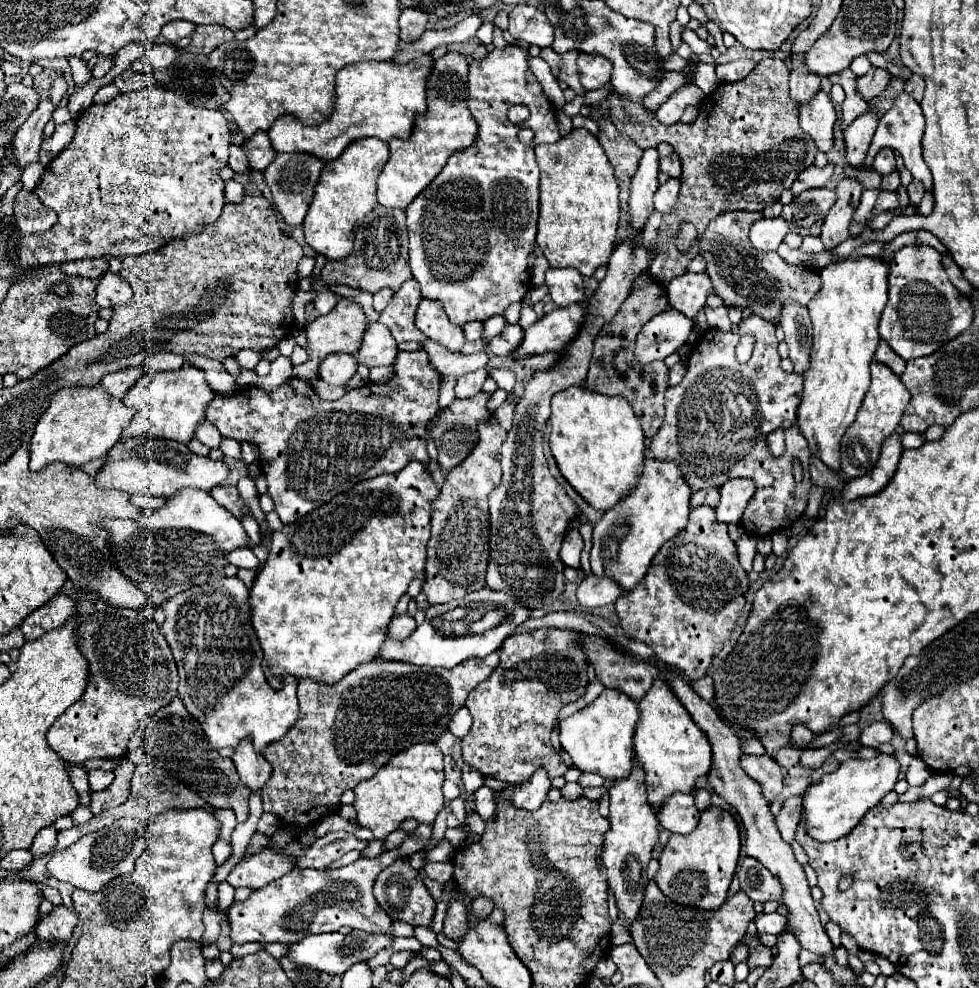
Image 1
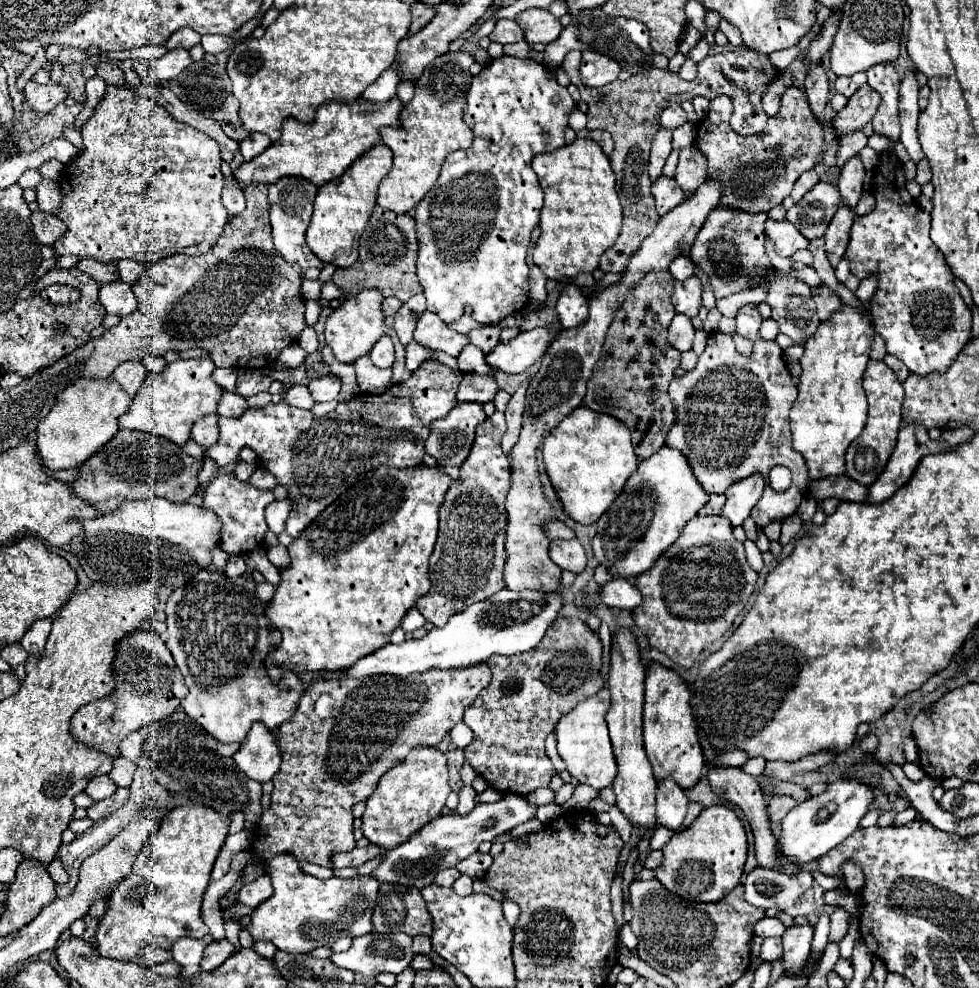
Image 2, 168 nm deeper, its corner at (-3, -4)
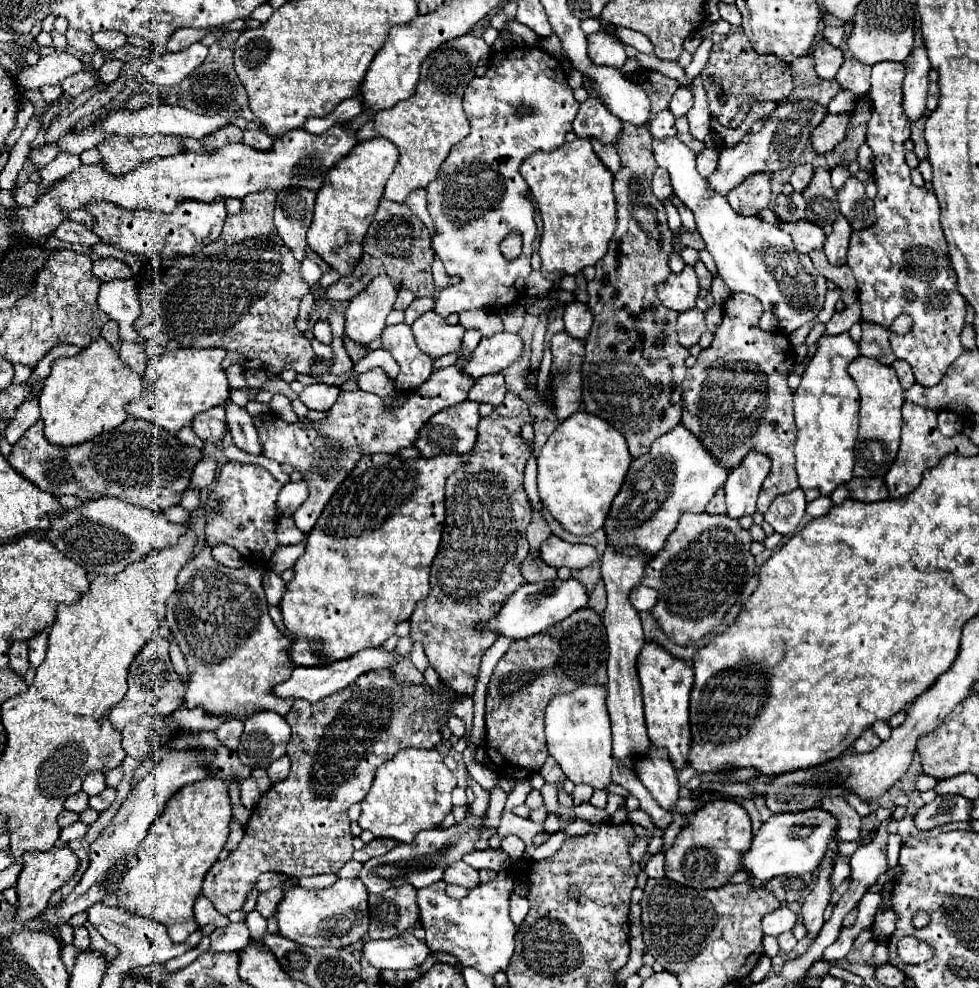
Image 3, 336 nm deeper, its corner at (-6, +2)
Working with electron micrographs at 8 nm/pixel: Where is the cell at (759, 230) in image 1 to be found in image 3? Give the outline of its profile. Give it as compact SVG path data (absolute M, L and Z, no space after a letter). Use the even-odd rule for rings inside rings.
M811 221L801 223L779 223L783 231L787 231L793 239L793 245L799 253L811 253L815 249L821 249L825 243L825 233L819 225Z

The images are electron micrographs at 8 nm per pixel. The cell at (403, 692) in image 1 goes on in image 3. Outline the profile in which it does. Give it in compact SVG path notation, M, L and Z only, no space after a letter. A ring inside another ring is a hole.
M375 669L375 671L367 671L363 673L363 677L359 677L359 681L353 681L347 689L343 689L343 693L333 693L331 697L325 697L323 701L317 701L315 705L307 705L307 701L293 701L293 707L291 711L287 713L287 723L291 727L291 739L287 743L287 757L291 759L291 771L287 775L287 779L279 781L279 783L273 783L271 789L267 793L261 795L261 799L257 801L253 813L251 813L251 819L249 823L245 825L245 835L241 839L241 843L237 845L235 851L229 853L227 859L219 859L211 871L205 875L205 881L203 881L203 889L201 889L201 895L207 897L213 907L227 915L231 911L237 911L243 907L243 903L247 901L247 895L253 891L255 883L259 881L259 875L261 873L267 873L267 871L275 871L275 873L283 873L283 875L289 875L289 877L313 877L313 875L325 875L325 873L337 873L353 855L353 845L351 845L351 831L349 831L349 819L347 819L347 809L353 805L353 803L359 803L365 799L365 795L369 793L371 789L371 783L375 779L375 771L379 765L383 765L385 761L393 759L395 753L399 753L399 749L407 749L407 747L415 747L415 749L435 749L437 743L441 741L441 735L439 735L439 725L445 725L445 721L449 719L449 705L455 701L457 693L453 689L447 689L447 685L441 683L439 691L431 691L431 687L427 685L411 685L411 683L397 683L393 679L393 675L385 669Z

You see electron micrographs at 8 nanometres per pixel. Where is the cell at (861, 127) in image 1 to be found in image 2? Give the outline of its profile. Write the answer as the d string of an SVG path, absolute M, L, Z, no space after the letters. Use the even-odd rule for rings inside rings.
M854 155L846 161L840 173L838 191L842 195L842 203L848 203L852 209L856 207L860 195L862 195L862 181L864 181L864 165L860 161L860 155Z

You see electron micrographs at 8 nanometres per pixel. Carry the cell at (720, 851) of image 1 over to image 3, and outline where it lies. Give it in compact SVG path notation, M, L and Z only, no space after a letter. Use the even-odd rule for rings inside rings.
M713 799L689 817L673 847L665 853L665 875L685 887L721 887L733 873L739 871L739 853L743 853L749 843L751 819L745 807L731 799Z

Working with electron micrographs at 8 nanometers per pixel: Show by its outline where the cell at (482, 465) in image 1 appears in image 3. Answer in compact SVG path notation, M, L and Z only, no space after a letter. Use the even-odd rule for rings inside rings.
M507 393L505 401L495 407L489 417L479 421L479 437L467 457L469 461L447 479L445 507L449 517L443 529L439 553L431 567L431 593L427 595L427 599L419 601L413 615L409 617L411 641L423 645L429 665L437 671L439 679L447 687L455 689L455 693L459 695L471 697L475 693L481 657L497 639L497 633L487 627L481 629L481 625L497 615L503 603L525 583L521 575L521 563L527 559L529 553L525 529L531 523L531 505L521 483L525 463L535 449L535 445L527 445L521 437L521 427L525 423L535 423L535 415L529 411L527 403L515 393Z

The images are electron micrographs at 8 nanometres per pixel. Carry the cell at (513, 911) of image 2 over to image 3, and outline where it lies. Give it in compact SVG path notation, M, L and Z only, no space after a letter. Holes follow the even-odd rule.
M513 895L513 897L511 897L511 921L513 921L517 927L523 923L527 911L529 911L529 901L523 899L523 897L519 897L519 895Z

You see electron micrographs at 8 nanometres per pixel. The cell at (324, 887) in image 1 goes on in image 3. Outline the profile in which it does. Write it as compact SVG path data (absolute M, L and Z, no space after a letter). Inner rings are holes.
M339 879L331 887L307 891L291 887L277 909L279 935L307 947L347 947L367 935L369 907L367 889L359 879Z

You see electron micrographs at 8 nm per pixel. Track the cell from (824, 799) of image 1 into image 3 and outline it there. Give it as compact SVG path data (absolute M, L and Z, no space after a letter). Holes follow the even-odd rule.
M813 809L803 813L771 815L755 833L749 849L741 855L741 869L751 875L749 885L761 889L773 877L787 873L813 873L827 849L831 837L837 835L837 821L829 811Z

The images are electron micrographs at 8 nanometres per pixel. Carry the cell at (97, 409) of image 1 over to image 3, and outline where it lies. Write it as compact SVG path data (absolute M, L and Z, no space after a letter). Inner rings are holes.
M95 339L89 347L81 349L79 355L69 359L55 359L51 363L51 375L43 381L43 389L39 393L39 407L41 407L41 419L45 423L45 437L55 445L79 445L83 441L89 441L91 437L97 437L103 431L111 431L117 425L121 425L129 415L125 413L125 405L131 401L141 399L145 393L145 381L141 375L131 371L117 355L117 351L103 339Z

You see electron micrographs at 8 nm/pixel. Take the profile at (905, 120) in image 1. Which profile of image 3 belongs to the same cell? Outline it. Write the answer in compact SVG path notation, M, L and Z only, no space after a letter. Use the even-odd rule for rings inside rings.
M915 47L911 55L905 61L905 81L903 81L903 107L909 117L909 121L917 121L925 113L925 103L927 103L927 93L929 93L929 71L931 63L927 59L927 49Z

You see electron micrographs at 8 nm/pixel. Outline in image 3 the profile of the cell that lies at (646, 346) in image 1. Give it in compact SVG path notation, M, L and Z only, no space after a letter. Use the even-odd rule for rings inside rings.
M697 307L679 313L677 319L677 335L679 343L683 347L691 347L699 343L699 337L705 333L705 313L699 311Z

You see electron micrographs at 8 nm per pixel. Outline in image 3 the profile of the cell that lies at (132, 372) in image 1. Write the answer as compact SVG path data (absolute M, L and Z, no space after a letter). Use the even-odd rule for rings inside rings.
M123 341L123 343L121 343L121 349L119 349L119 357L121 357L121 361L125 361L125 365L129 365L135 373L145 375L147 357L145 357L145 347L143 347L141 343Z

